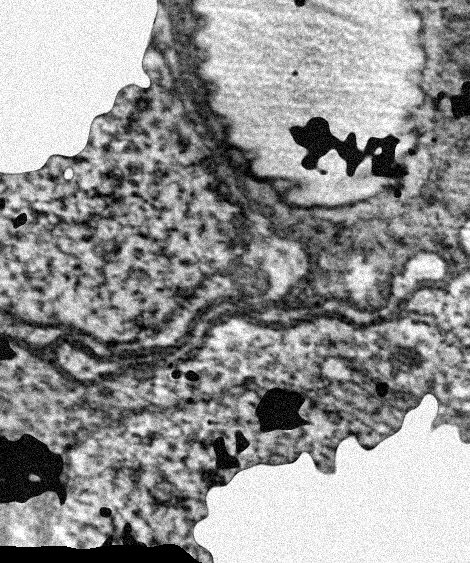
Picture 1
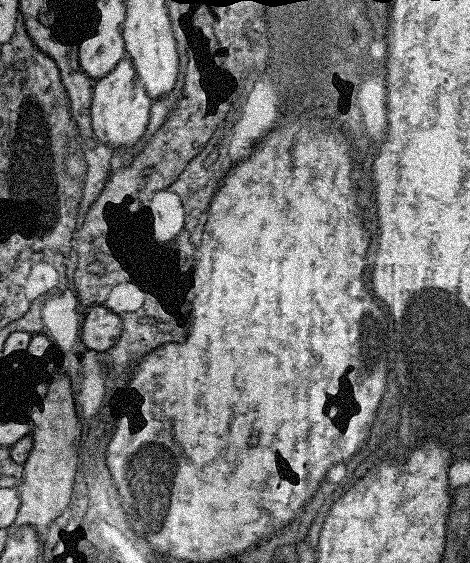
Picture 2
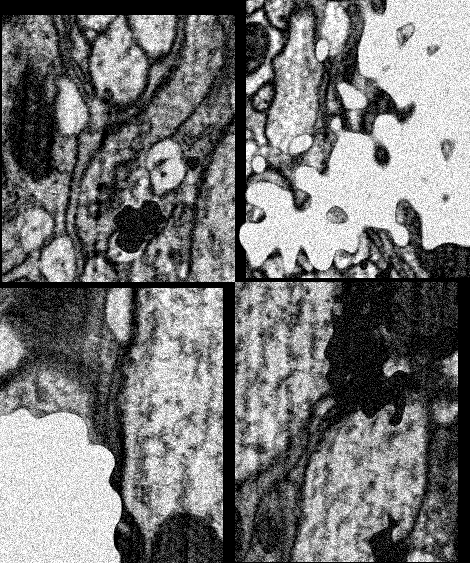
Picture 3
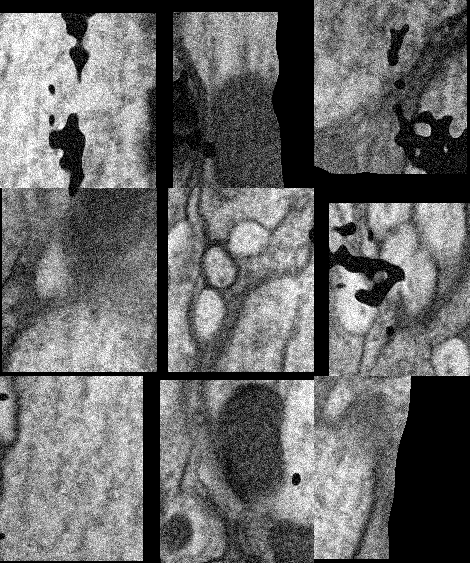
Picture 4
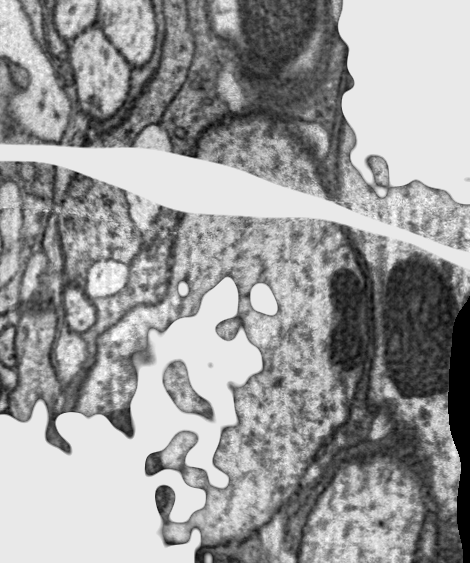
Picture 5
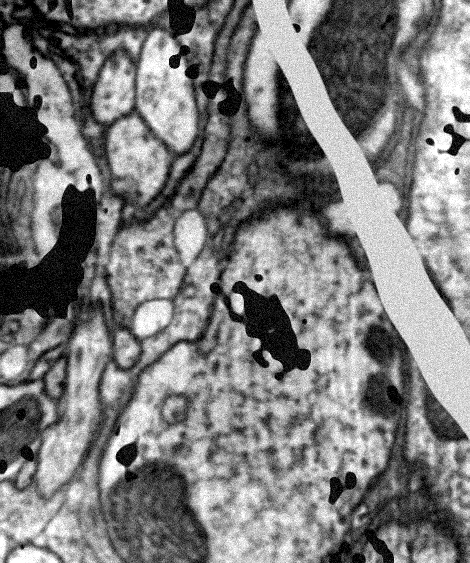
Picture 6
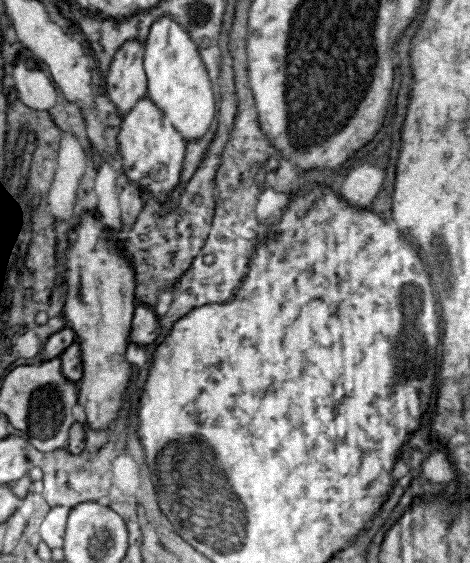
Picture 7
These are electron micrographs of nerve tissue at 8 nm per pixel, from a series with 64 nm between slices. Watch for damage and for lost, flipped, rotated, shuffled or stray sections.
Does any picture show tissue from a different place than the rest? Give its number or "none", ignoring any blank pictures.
1

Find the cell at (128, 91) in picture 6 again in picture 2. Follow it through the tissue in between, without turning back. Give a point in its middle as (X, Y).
(101, 46)

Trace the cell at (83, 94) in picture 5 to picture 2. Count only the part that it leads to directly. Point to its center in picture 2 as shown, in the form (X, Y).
(121, 111)

